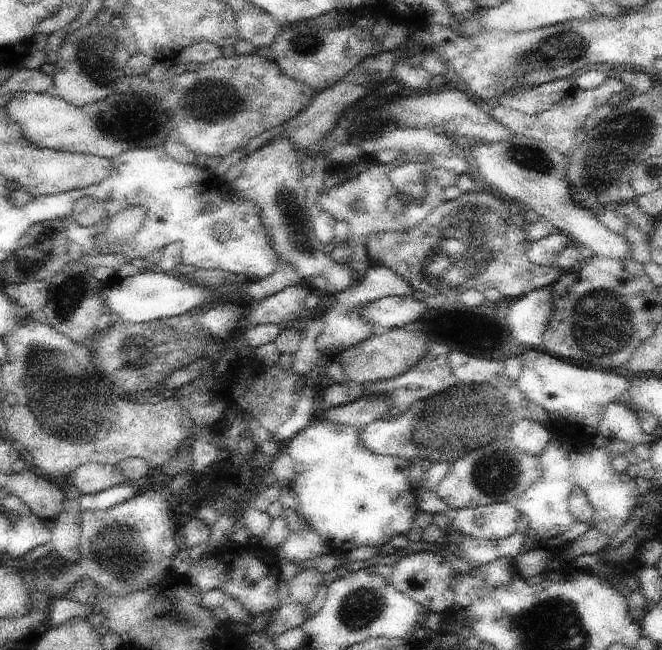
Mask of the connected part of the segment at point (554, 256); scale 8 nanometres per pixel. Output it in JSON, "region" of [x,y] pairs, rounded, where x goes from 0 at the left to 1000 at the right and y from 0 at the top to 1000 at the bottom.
{"region":[[[837,357],[825,366],[799,375],[796,394],[811,409],[843,411],[846,391],[860,378],[860,366],[849,357]]]}

